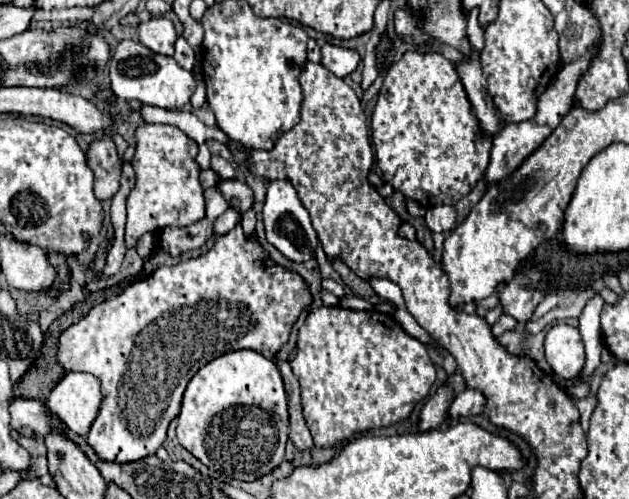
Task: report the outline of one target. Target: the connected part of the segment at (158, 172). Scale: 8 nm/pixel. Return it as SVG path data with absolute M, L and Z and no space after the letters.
M141 125L135 131L135 145L137 149L131 165L137 173L137 183L127 197L127 227L125 227L127 247L135 247L139 237L145 233L165 227L187 227L205 217L203 187L199 183L199 165L195 161L197 143L191 137L187 137L179 127L173 125Z

